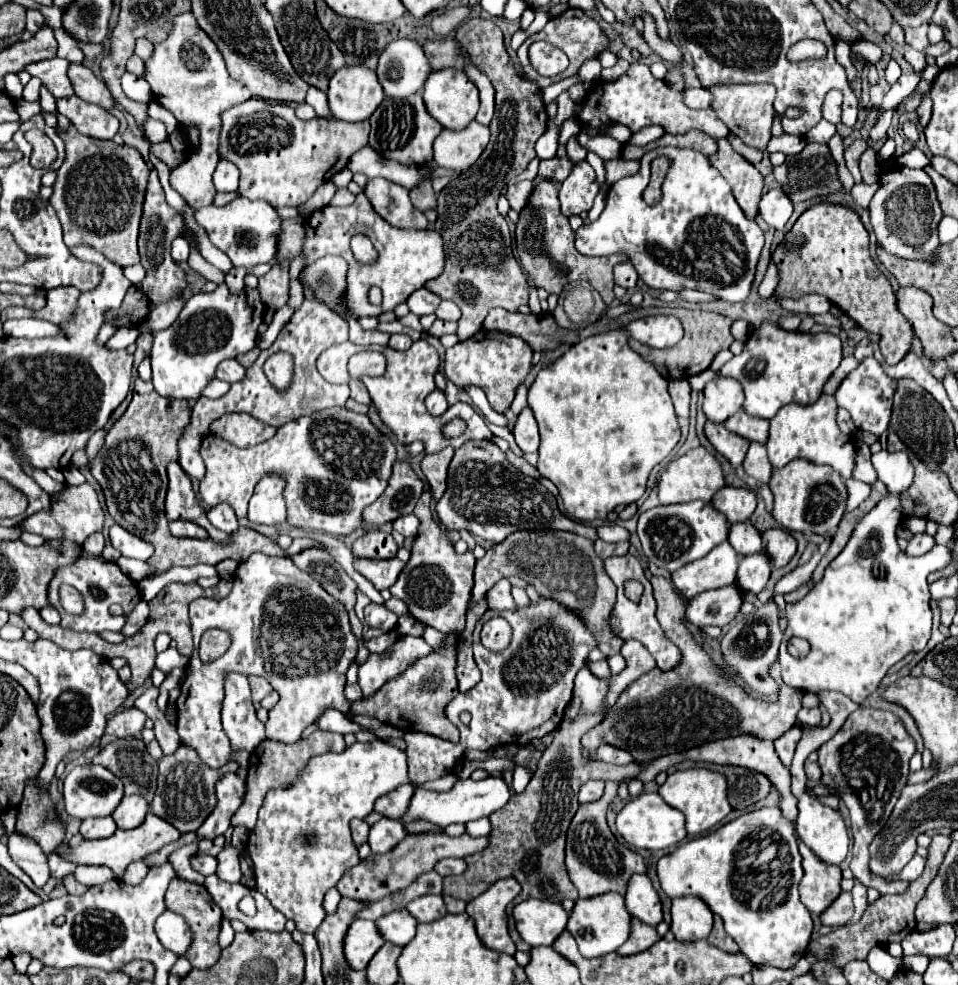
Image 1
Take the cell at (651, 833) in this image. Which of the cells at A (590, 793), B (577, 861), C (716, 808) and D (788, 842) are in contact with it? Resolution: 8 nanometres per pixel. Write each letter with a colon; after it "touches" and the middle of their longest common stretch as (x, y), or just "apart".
A: apart
B: touches (632, 847)
C: touches (676, 809)
D: touches (678, 844)

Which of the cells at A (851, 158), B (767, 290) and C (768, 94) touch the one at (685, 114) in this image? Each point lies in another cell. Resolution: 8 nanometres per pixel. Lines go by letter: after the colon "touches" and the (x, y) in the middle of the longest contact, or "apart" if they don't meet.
A: apart
B: apart
C: touches (720, 119)

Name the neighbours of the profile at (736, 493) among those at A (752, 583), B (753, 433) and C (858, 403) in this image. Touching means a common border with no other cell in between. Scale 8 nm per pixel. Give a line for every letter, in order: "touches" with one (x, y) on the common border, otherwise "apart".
A: apart
B: apart
C: apart

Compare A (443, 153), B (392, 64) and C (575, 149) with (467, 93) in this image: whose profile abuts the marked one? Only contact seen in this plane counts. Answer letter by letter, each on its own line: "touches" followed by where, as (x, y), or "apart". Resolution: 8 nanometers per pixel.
A: touches (458, 129)
B: touches (425, 81)
C: apart

